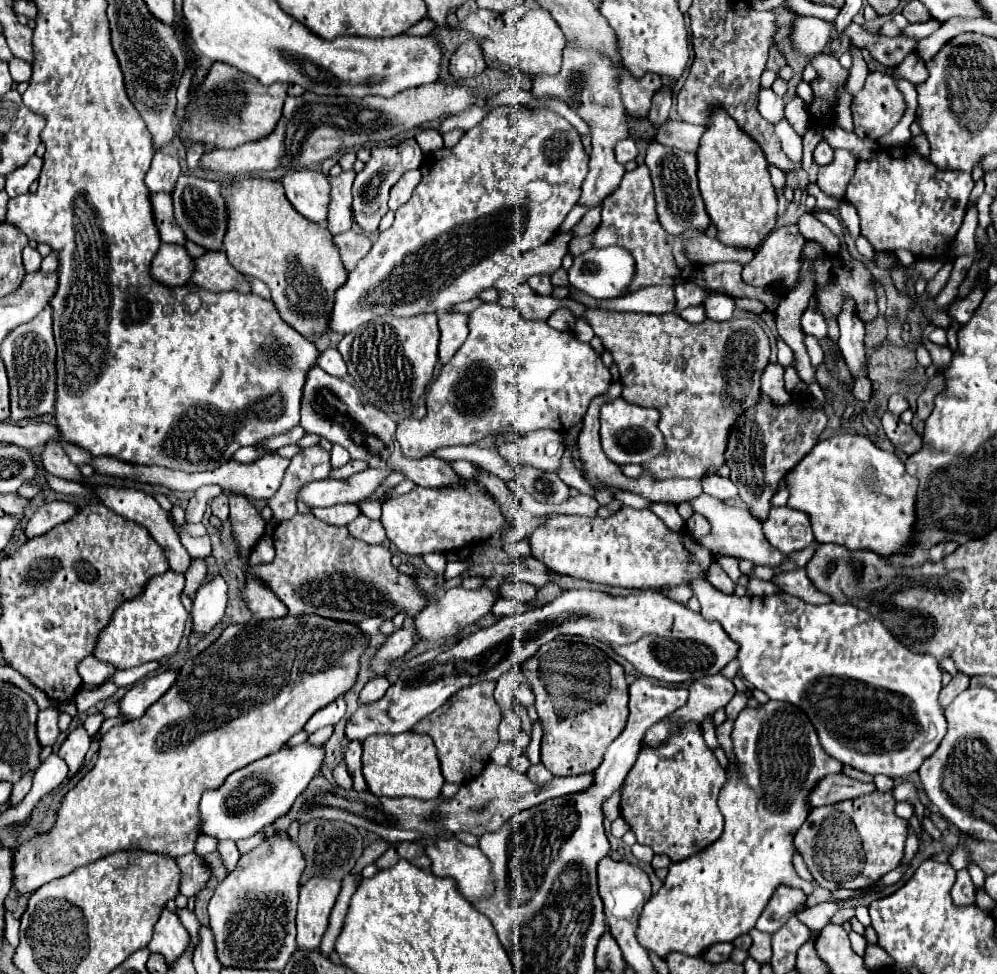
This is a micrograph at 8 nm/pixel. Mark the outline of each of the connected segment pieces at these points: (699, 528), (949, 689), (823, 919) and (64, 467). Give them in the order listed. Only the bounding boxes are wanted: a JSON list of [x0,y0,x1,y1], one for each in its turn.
[[686,513,710,539],[940,671,970,707],[798,903,838,941],[42,439,82,481]]

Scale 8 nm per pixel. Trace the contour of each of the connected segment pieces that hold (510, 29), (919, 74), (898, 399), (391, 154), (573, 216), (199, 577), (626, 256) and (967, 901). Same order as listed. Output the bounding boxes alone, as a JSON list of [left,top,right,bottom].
[[500,7,566,75],[892,53,928,85],[888,393,910,415],[352,139,424,233],[558,205,588,233],[186,559,208,595],[568,245,636,299],[950,869,976,905]]

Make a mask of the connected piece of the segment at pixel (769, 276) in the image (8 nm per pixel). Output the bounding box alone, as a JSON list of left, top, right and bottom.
[742,225,806,293]

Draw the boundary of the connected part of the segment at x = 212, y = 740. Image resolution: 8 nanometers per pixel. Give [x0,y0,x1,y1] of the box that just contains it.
[12,615,366,895]

